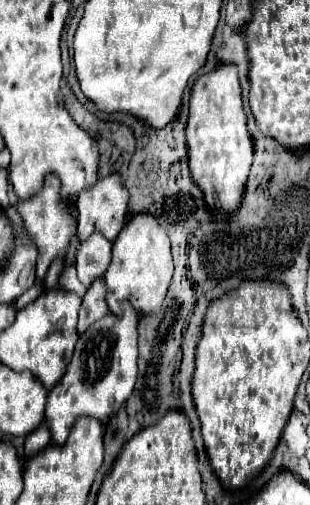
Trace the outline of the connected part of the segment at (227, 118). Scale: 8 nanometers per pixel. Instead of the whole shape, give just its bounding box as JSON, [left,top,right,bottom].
[187,64,253,212]

